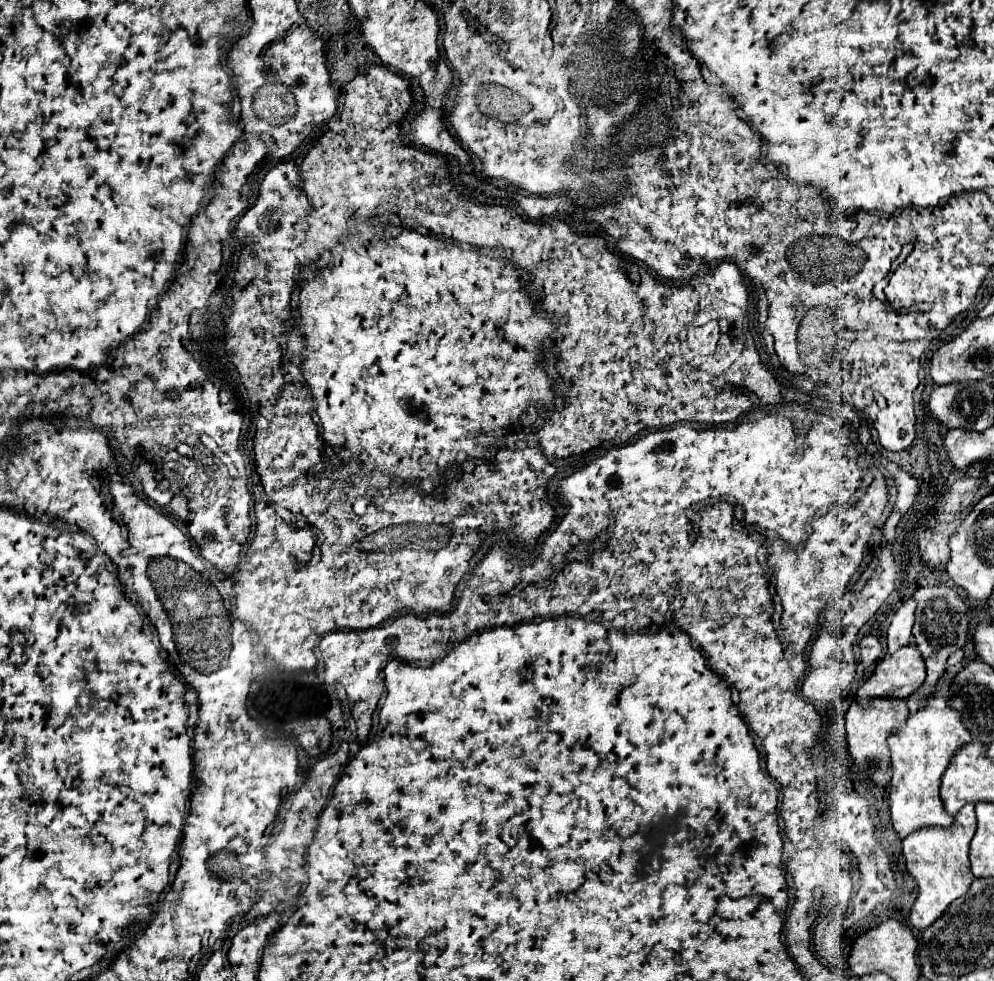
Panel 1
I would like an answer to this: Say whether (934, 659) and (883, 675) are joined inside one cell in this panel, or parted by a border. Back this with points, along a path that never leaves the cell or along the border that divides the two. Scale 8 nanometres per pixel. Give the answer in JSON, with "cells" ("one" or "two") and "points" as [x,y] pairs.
{"cells":"two","points":[[906,699],[926,679],[926,667],[922,653],[918,650],[915,643],[912,642]]}

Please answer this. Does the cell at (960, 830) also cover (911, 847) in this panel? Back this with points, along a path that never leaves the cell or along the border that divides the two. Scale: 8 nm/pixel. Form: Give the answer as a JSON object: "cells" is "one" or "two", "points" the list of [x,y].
{"cells":"one","points":[[934,840]]}

